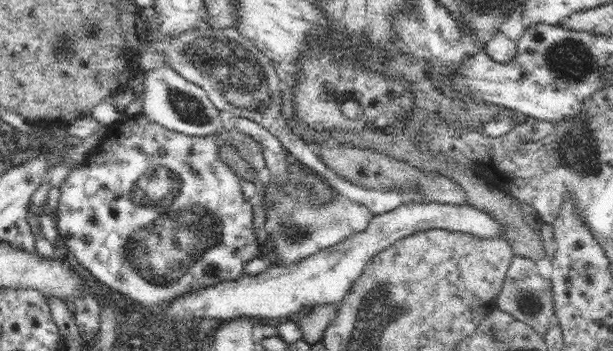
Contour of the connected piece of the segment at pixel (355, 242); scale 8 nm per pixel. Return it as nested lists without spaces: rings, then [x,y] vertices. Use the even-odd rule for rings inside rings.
[[[411,203],[399,205],[397,209],[375,215],[369,221],[369,227],[361,233],[353,233],[337,245],[317,251],[311,257],[299,259],[289,265],[271,265],[267,271],[259,273],[257,277],[243,275],[235,281],[221,281],[219,285],[201,289],[201,293],[193,293],[175,301],[169,317],[173,321],[191,321],[191,319],[205,319],[215,317],[221,323],[237,317],[265,317],[265,319],[283,319],[283,317],[297,317],[299,313],[311,313],[315,309],[323,309],[329,305],[341,305],[353,287],[353,283],[363,275],[369,261],[385,251],[387,247],[395,245],[397,241],[405,241],[405,237],[427,231],[427,229],[445,229],[453,233],[469,233],[481,241],[501,241],[505,239],[505,225],[473,205],[439,205],[439,203]]]

